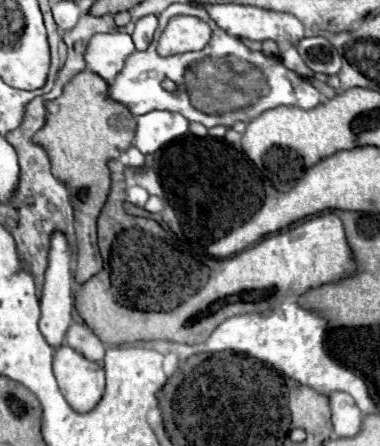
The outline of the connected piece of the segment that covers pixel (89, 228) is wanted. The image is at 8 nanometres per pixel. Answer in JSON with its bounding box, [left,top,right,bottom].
[34,70,136,284]

